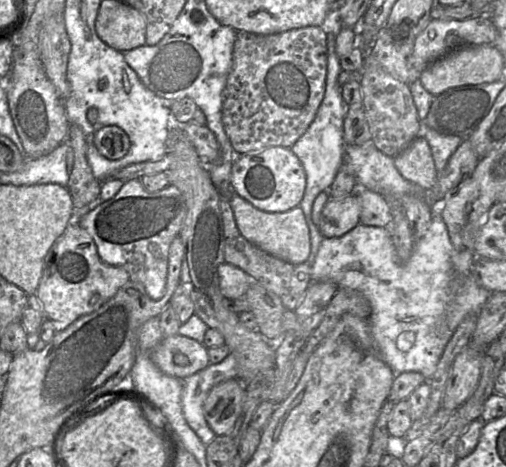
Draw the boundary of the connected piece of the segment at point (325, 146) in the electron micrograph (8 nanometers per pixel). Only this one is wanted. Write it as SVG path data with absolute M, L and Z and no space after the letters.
M327 34L327 77L326 88L323 100L318 108L313 122L306 132L290 148L301 161L306 174L306 188L304 197L299 205L303 210L310 232L311 249L308 260L311 267L323 241L324 237L312 220L312 206L315 198L320 192L328 190L333 183L339 169L344 164L344 118L349 107L343 100L341 86L338 83L338 76L342 71L339 57L335 50L335 37Z

